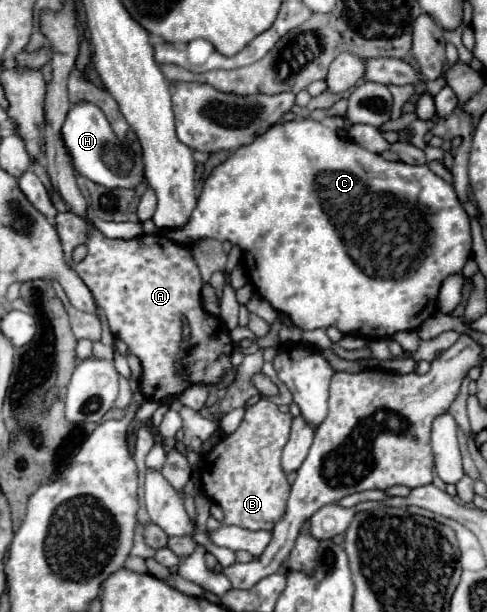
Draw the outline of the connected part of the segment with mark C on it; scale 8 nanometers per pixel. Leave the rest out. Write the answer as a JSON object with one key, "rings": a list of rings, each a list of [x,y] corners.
{"rings":[[[311,118],[279,122],[279,124],[271,126],[265,134],[257,136],[251,144],[241,146],[235,152],[231,152],[225,162],[221,162],[219,166],[215,166],[211,170],[211,174],[203,186],[203,192],[197,200],[197,208],[193,210],[187,226],[169,230],[167,238],[177,244],[193,244],[201,238],[215,238],[221,242],[229,240],[231,244],[235,244],[243,250],[243,264],[247,268],[251,284],[255,284],[255,288],[257,288],[257,294],[263,296],[277,312],[287,314],[295,326],[299,326],[303,330],[337,326],[343,334],[355,334],[365,340],[391,338],[391,334],[395,334],[399,330],[417,330],[429,316],[435,314],[435,300],[437,300],[441,282],[449,274],[461,272],[471,254],[469,218],[455,194],[453,184],[445,182],[437,174],[433,174],[427,166],[409,166],[405,162],[387,162],[379,154],[373,154],[373,152],[357,146],[351,140],[339,138],[335,130],[323,126],[321,122],[315,122]]]}

